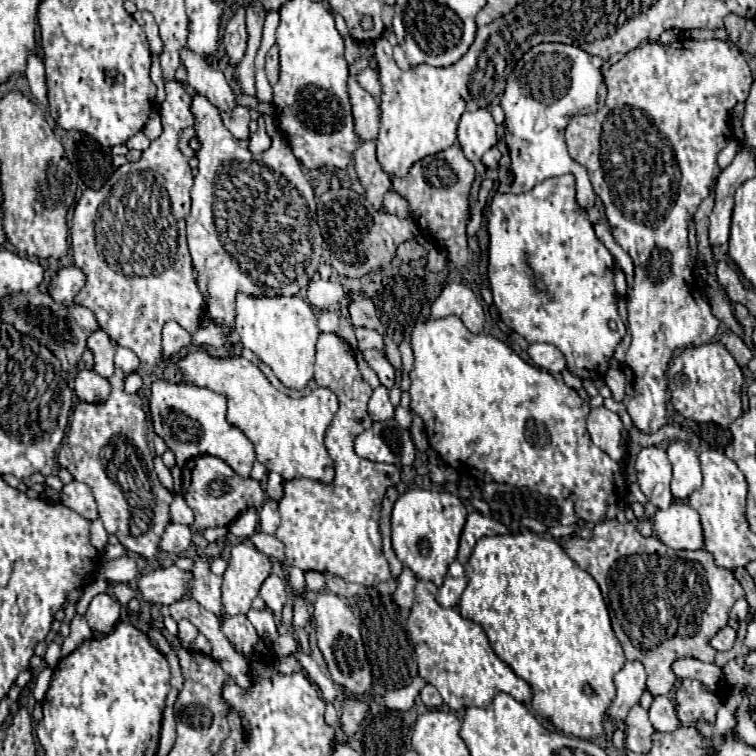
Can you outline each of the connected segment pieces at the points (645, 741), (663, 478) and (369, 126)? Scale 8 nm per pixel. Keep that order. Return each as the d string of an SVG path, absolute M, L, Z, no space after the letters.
M638 702L634 708L630 708L624 724L628 726L626 728L626 734L628 734L626 748L632 752L638 752L638 754L648 752L652 746L652 732L654 732L654 728L648 720L648 710L644 710Z
M660 446L642 448L634 468L636 468L636 482L640 490L646 494L646 498L658 508L668 508L672 504L670 494L672 468L666 450Z
M350 74L348 80L348 94L352 102L352 114L354 114L354 132L358 136L358 142L376 140L378 128L380 128L380 108L378 102L356 82L356 78Z

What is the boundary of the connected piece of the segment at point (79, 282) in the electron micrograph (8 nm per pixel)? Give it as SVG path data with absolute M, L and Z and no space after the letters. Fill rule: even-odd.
M76 266L62 268L54 280L54 290L50 294L58 304L70 308L70 306L74 306L74 296L82 290L84 280L86 280L86 276L82 274L80 268L76 268Z

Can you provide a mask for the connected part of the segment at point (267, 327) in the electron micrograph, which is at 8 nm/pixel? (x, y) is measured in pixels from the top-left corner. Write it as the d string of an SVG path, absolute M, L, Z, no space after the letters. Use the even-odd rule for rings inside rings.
M238 294L236 298L236 334L244 348L252 350L272 372L280 378L280 382L294 390L304 390L306 384L314 376L314 360L316 360L316 340L322 334L316 322L316 310L302 300L300 296L276 296L276 298L254 298L246 294Z

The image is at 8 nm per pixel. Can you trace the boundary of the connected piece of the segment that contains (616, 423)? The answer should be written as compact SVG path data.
M604 406L592 408L588 416L588 432L592 436L592 442L616 462L624 462L624 454L626 454L622 430L624 426L618 414L610 412Z

